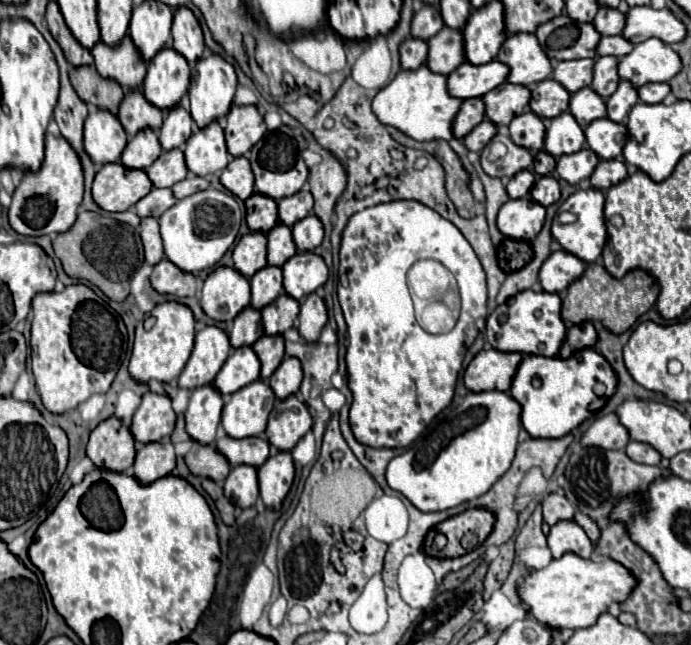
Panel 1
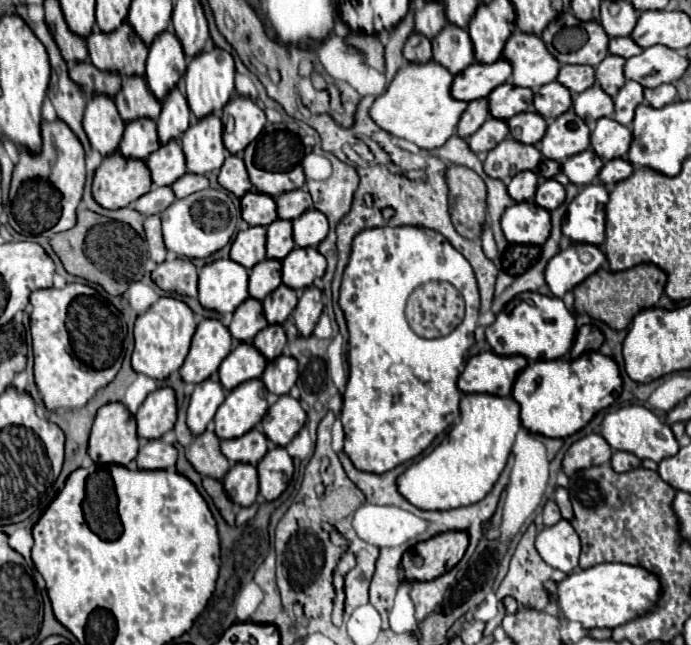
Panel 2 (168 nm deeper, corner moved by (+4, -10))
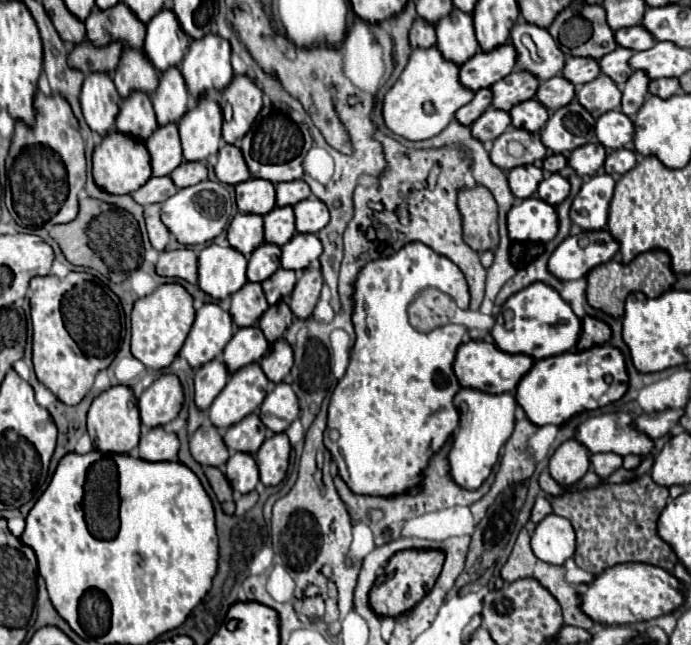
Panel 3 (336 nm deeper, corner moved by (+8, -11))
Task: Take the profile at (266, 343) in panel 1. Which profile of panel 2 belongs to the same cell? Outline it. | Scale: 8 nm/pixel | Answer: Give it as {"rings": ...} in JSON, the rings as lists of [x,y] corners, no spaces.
{"rings":[[[267,326],[253,338],[253,346],[265,356],[267,362],[279,358],[287,346],[283,326]]]}

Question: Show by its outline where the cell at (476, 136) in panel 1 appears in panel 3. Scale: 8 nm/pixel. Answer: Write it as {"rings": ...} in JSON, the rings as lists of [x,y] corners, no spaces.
{"rings":[[[487,107],[487,111],[471,125],[471,133],[479,141],[493,141],[509,125],[511,125],[511,115],[507,111],[501,111],[501,109],[495,109],[495,107]]]}

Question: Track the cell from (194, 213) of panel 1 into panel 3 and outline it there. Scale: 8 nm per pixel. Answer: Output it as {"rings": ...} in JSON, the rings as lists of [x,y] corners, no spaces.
{"rings":[[[205,179],[197,185],[179,189],[173,197],[169,197],[161,205],[163,223],[175,235],[175,239],[187,247],[213,241],[225,229],[225,225],[231,221],[233,215],[235,215],[235,207],[229,197],[229,191],[223,187],[223,183],[209,181],[209,179]]]}

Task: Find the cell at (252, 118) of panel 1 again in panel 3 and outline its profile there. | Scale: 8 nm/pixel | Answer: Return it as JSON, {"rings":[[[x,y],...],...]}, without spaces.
{"rings":[[[235,75],[233,81],[223,89],[223,101],[231,107],[231,119],[223,123],[223,137],[227,143],[241,139],[259,115],[261,89],[247,75]]]}

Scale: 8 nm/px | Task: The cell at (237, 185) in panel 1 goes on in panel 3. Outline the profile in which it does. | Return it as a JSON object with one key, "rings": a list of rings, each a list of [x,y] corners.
{"rings":[[[229,143],[221,145],[221,149],[219,149],[219,161],[215,165],[215,173],[221,183],[229,183],[229,185],[237,185],[251,177],[247,163],[241,155],[241,149],[237,145],[229,145]]]}

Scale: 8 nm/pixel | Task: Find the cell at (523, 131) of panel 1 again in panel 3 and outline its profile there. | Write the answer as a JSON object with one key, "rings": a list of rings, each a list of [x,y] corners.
{"rings":[[[537,99],[523,101],[523,103],[515,105],[509,113],[511,113],[513,125],[517,129],[527,129],[531,133],[537,133],[547,123],[547,119],[549,119],[547,107],[543,107]]]}

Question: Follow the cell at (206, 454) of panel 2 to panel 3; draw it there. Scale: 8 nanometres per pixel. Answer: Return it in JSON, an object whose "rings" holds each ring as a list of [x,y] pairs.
{"rings":[[[203,423],[193,435],[191,435],[191,455],[197,463],[203,467],[223,467],[229,459],[229,449],[223,443],[223,437],[219,429],[213,423]]]}

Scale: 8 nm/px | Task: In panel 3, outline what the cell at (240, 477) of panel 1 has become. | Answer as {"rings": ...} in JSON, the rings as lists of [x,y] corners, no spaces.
{"rings":[[[241,451],[233,453],[225,463],[225,475],[235,491],[239,493],[253,491],[259,481],[259,469],[257,469],[255,457]]]}

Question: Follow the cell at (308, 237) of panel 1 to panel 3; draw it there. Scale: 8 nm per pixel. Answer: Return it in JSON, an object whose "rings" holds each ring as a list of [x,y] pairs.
{"rings":[[[315,197],[299,201],[297,205],[293,205],[293,209],[295,209],[295,227],[299,233],[317,233],[329,223],[327,205]]]}

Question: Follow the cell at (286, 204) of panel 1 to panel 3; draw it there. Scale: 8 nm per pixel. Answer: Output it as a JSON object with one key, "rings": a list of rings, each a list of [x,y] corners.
{"rings":[[[295,179],[295,181],[285,181],[285,183],[277,183],[277,205],[285,207],[285,205],[295,205],[307,197],[311,197],[309,185],[303,179]]]}

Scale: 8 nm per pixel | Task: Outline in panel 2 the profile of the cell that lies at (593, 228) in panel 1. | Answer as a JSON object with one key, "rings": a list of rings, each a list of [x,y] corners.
{"rings":[[[589,184],[567,206],[567,218],[561,228],[575,244],[601,246],[605,240],[605,204],[609,194],[603,184]]]}

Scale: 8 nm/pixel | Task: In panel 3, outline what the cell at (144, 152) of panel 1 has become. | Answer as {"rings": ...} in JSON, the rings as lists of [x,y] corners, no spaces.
{"rings":[[[133,91],[131,95],[127,95],[121,101],[115,123],[117,123],[117,131],[147,141],[151,131],[155,131],[157,127],[151,97],[145,91]]]}

